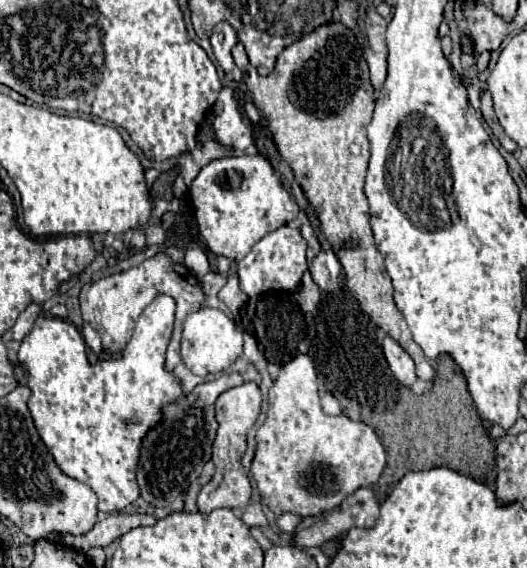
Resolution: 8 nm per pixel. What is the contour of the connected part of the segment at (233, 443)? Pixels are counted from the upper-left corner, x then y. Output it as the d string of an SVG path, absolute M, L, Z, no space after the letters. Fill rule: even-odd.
M254 381L232 387L216 399L216 419L220 425L216 441L214 441L214 453L212 453L216 473L210 479L210 483L206 483L200 489L200 495L198 495L200 513L212 513L214 509L220 509L220 507L228 507L228 509L246 507L250 503L252 487L250 487L250 479L248 479L240 459L246 451L246 435L254 427L254 423L260 415L260 403L262 403L262 393Z

